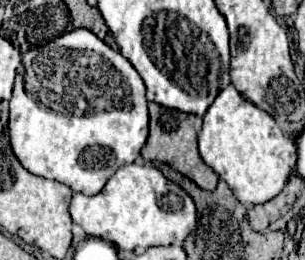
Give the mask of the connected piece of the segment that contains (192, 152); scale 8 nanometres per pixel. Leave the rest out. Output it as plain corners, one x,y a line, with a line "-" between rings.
149,102
149,118
151,118
151,122
149,122
151,130
149,130
147,144
141,150
141,156
147,162
159,160
159,162
169,164
171,168
179,170
183,176
191,178
203,190
215,190
215,186
219,182
219,176
199,156
197,130
195,130
195,124
189,118
189,114
179,112
179,110
169,110
169,108
163,108
163,106
155,104
155,102

